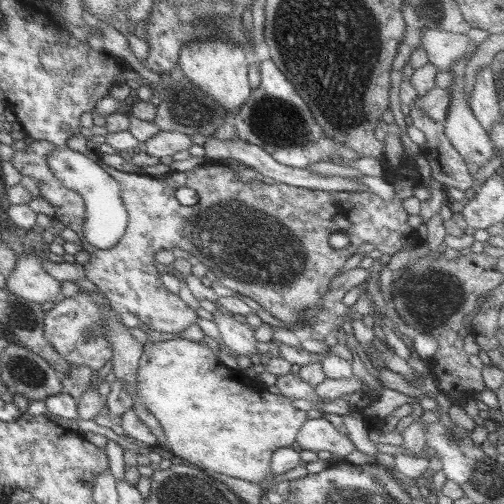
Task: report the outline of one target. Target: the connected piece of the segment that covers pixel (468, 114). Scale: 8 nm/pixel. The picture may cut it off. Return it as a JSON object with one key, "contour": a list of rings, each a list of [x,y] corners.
{"contour":[[[461,58],[456,64],[453,64],[452,68],[449,68],[456,79],[454,79],[453,85],[448,88],[451,92],[451,105],[443,124],[445,126],[445,136],[463,158],[469,172],[474,174],[493,158],[495,148],[492,148],[492,142],[490,142],[490,138],[486,134],[487,130],[484,130],[484,127],[476,120],[475,114],[471,111],[468,100],[465,97],[465,92],[463,92],[464,67],[467,64],[467,60],[468,58]]]}

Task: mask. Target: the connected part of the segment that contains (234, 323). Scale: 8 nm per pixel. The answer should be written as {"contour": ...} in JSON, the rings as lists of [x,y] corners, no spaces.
{"contour":[[[221,309],[215,312],[214,321],[218,336],[221,336],[222,342],[230,350],[240,356],[253,358],[257,352],[257,338],[255,332],[252,331],[251,325],[235,320],[234,315],[232,316],[230,313],[224,314]]]}

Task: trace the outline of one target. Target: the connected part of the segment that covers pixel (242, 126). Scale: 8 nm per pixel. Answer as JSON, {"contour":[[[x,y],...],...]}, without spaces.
{"contour":[[[272,59],[262,61],[259,71],[260,85],[236,111],[236,142],[260,146],[264,152],[274,157],[276,162],[304,170],[317,162],[337,164],[338,160],[345,160],[352,164],[360,159],[354,151],[324,135],[322,127],[316,122],[304,99],[298,94],[293,83],[284,78],[284,74],[278,70]]]}

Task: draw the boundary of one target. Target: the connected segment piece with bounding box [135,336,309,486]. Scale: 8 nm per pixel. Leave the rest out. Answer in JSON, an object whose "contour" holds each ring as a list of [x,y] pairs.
{"contour":[[[176,336],[144,347],[136,371],[135,387],[143,407],[153,414],[164,432],[165,442],[160,446],[192,467],[247,480],[259,486],[275,476],[270,468],[271,455],[279,448],[294,444],[297,432],[309,418],[306,411],[292,405],[291,398],[258,386],[248,376],[223,365],[206,342]]]}

